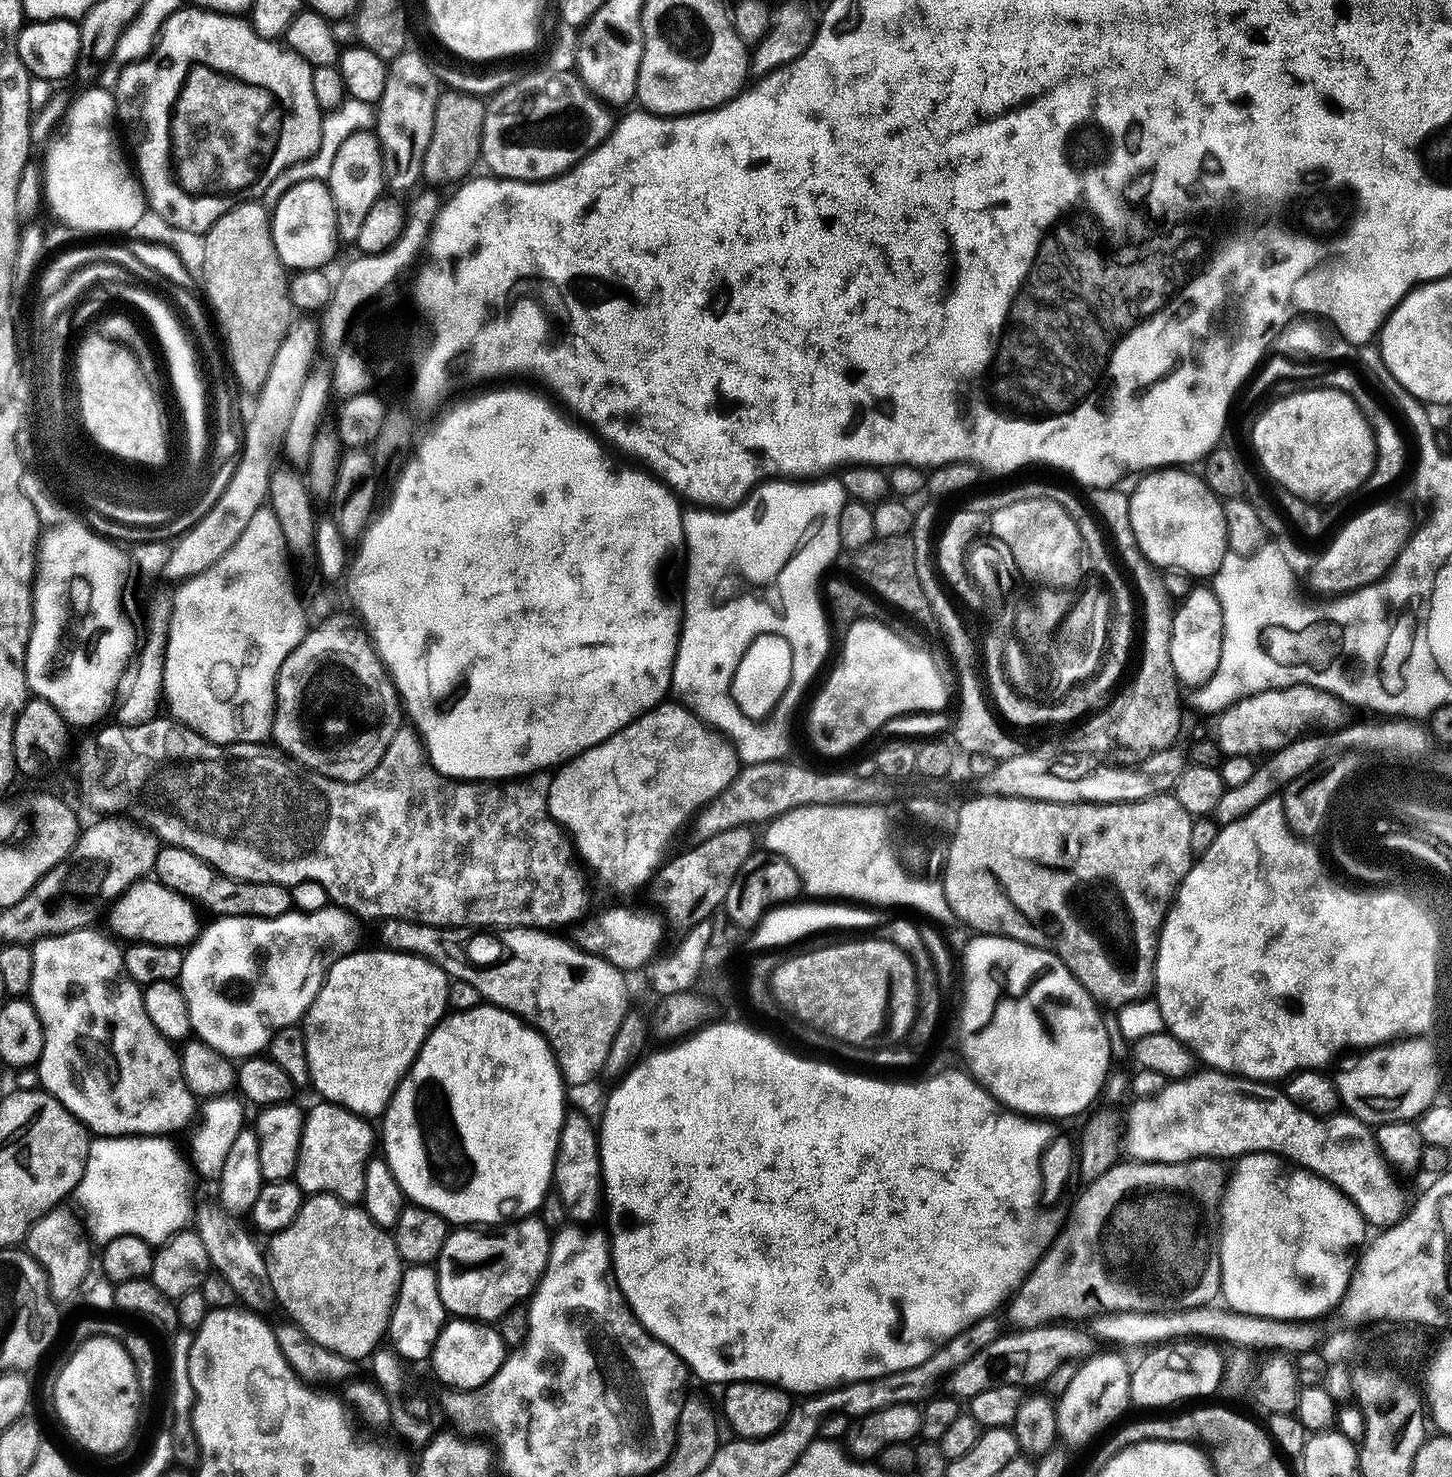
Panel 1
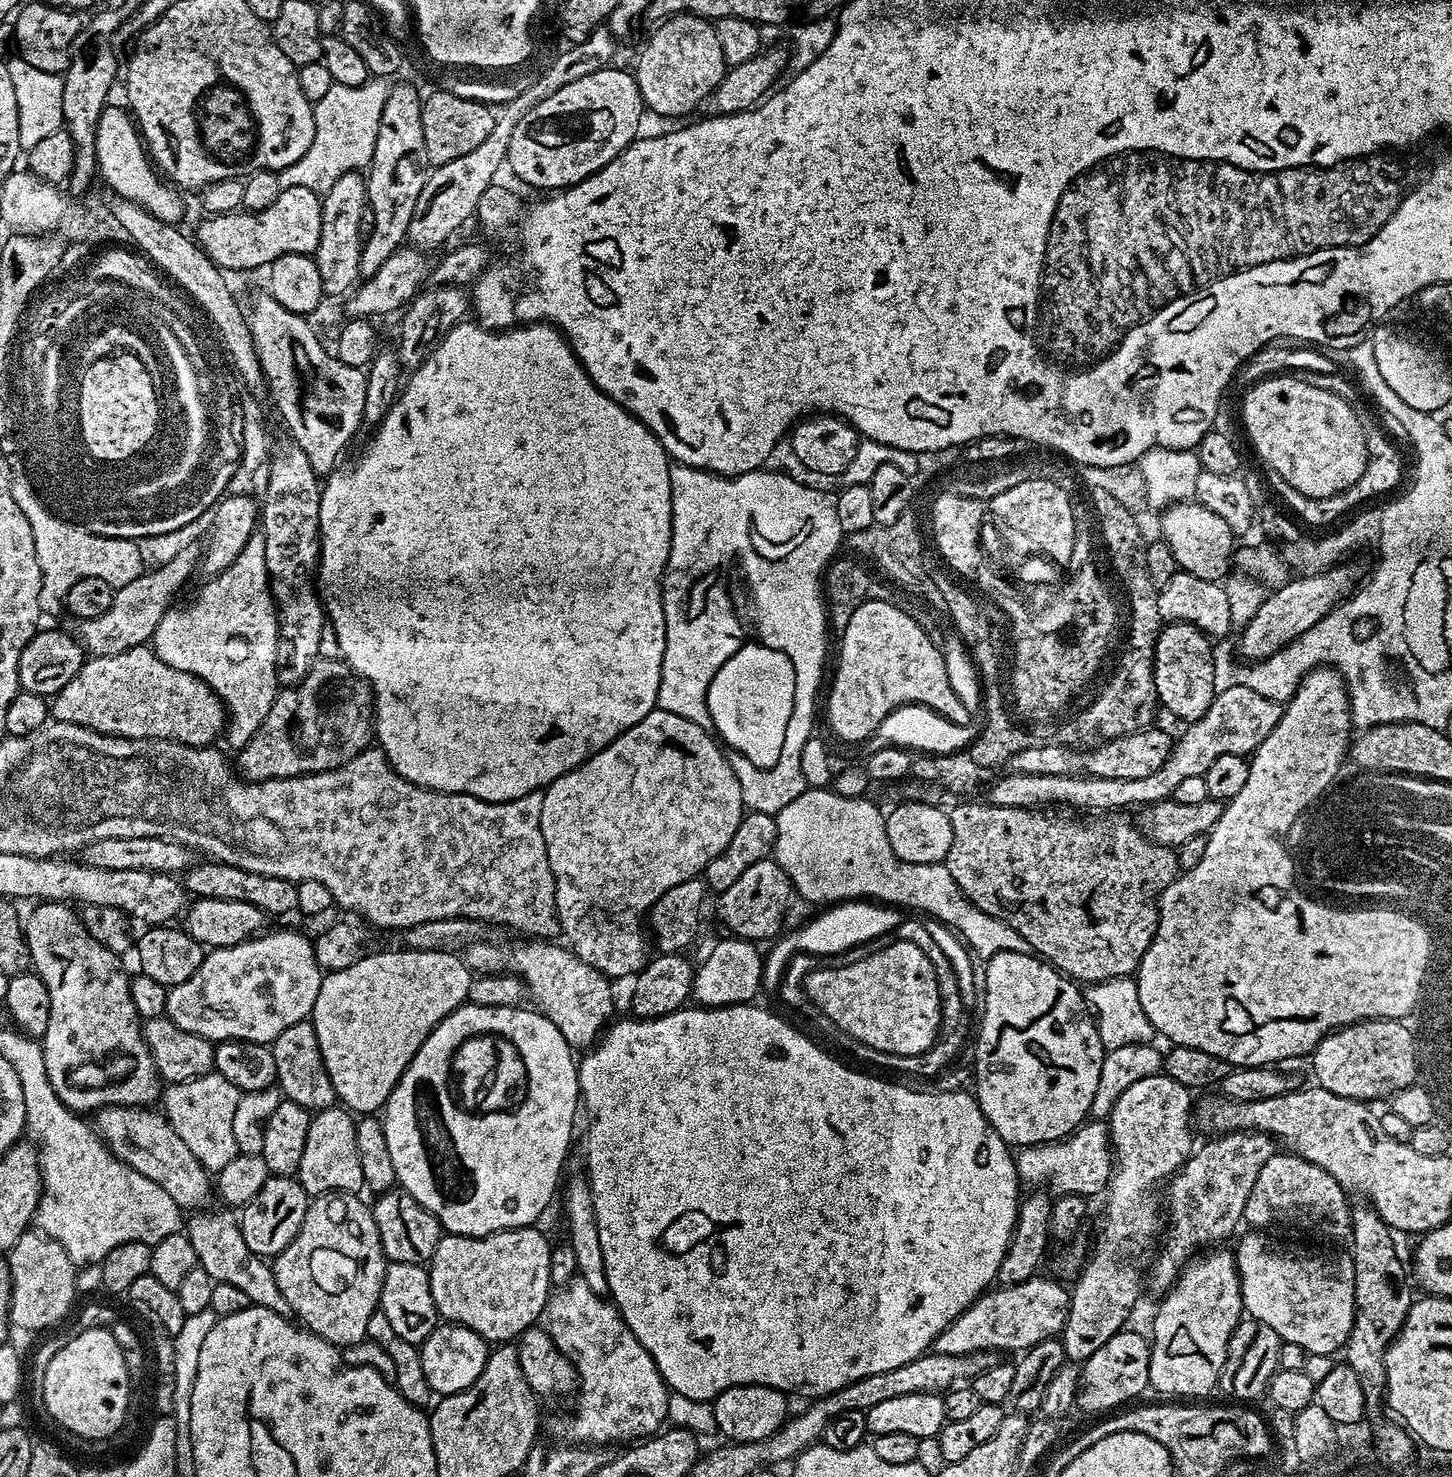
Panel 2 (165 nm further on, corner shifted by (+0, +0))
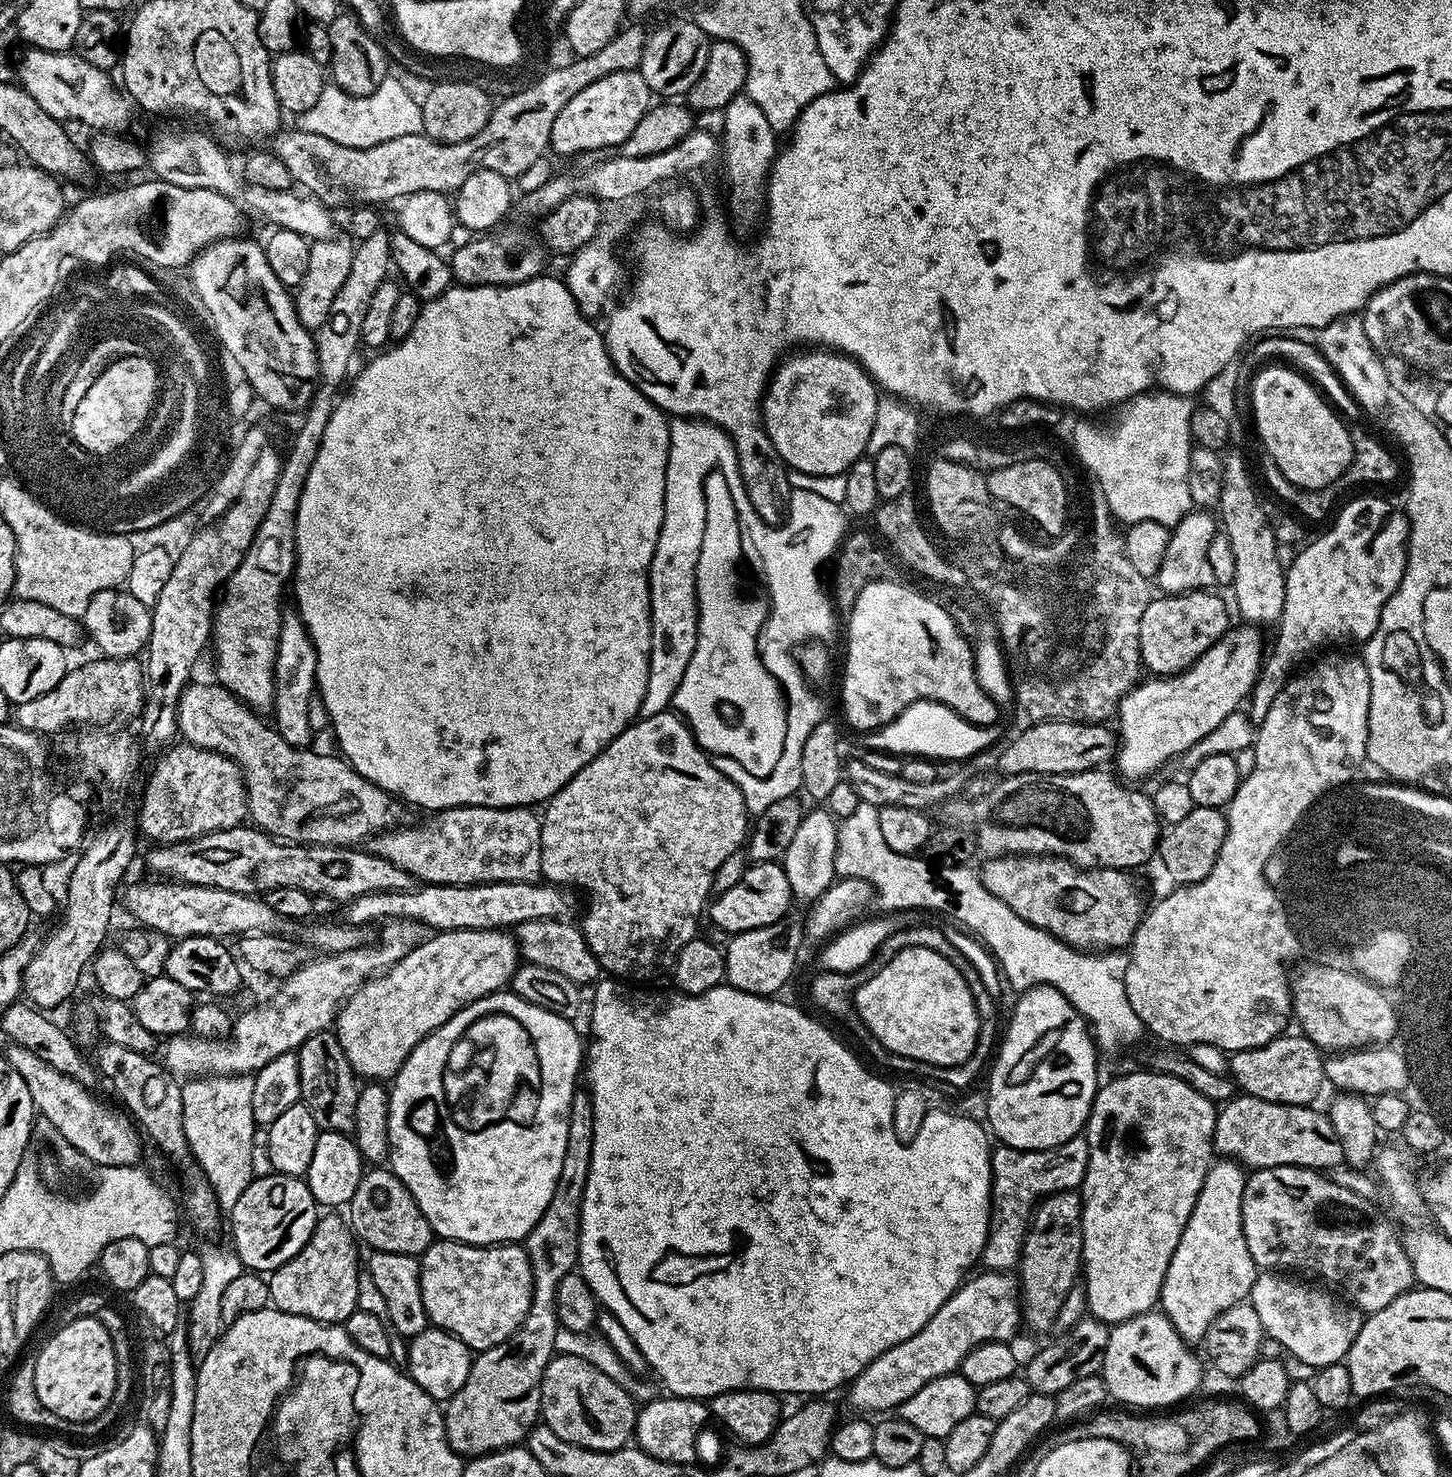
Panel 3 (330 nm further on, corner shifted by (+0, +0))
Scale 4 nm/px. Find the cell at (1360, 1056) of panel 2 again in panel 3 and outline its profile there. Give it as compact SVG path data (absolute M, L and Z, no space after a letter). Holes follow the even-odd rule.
M1308 964L1297 976L1295 973L1290 987L1294 1020L1295 1023L1296 1020L1300 1023L1299 1031L1325 1053L1339 1054L1373 1046L1384 1046L1387 1042L1395 1040L1396 1008L1391 1002L1389 993L1372 981L1365 980L1359 972L1331 968L1328 964Z

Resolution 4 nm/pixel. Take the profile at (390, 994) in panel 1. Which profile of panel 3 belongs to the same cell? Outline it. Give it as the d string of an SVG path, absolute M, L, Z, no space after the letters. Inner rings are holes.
M454 930L429 936L432 937L421 939L397 964L367 980L340 1005L334 1031L353 1072L365 1081L391 1081L408 1055L434 1030L441 1028L466 1006L501 991L511 981L522 960L516 940L504 930Z

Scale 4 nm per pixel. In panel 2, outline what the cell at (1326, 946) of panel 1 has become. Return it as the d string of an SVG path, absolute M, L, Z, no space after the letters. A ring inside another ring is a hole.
M1327 666L1308 673L1298 690L1283 705L1278 726L1274 726L1274 730L1270 730L1270 734L1266 734L1264 741L1251 753L1246 786L1242 786L1242 791L1227 801L1222 818L1218 818L1218 822L1208 833L1206 854L1202 854L1202 862L1198 862L1194 870L1180 872L1160 896L1160 917L1156 933L1140 967L1134 973L1134 979L1138 986L1138 1002L1142 1002L1146 1018L1150 1018L1153 1029L1159 1035L1161 1032L1166 1039L1172 1040L1168 1042L1173 1045L1181 1044L1194 1046L1194 1050L1206 1050L1206 1054L1214 1054L1215 1058L1224 1059L1237 1068L1280 1066L1285 1063L1283 1060L1296 1060L1299 1056L1307 1057L1315 1052L1322 1038L1329 1032L1335 1032L1337 1028L1357 1024L1360 1020L1402 1020L1401 1013L1407 1012L1412 1006L1412 1000L1416 1000L1416 984L1420 984L1420 972L1423 971L1425 957L1428 957L1428 936L1424 936L1424 928L1420 928L1420 924L1412 924L1412 920L1392 922L1384 920L1386 916L1378 920L1376 912L1331 912L1301 899L1295 889L1291 889L1292 867L1288 863L1288 857L1284 855L1284 849L1278 843L1289 821L1296 815L1297 808L1302 805L1302 800L1312 799L1325 785L1333 785L1344 760L1346 764L1353 732L1348 686L1344 683L1344 675Z

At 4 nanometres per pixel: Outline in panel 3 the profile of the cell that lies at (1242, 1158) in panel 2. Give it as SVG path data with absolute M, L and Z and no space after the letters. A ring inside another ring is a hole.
M1237 1094L1216 1113L1216 1125L1212 1142L1215 1151L1224 1158L1235 1158L1245 1169L1277 1168L1293 1164L1295 1168L1331 1170L1342 1164L1340 1139L1334 1134L1334 1126L1327 1115L1316 1106L1284 1105L1278 1102L1263 1101L1262 1098Z

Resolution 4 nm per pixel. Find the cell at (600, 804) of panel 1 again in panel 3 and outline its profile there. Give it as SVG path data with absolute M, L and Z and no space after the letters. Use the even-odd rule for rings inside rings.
M665 710L629 724L622 734L618 734L618 738L611 740L590 763L582 766L582 770L578 770L578 774L574 774L574 778L570 778L570 782L562 786L562 790L553 794L543 809L545 812L542 812L540 822L542 830L540 875L549 884L563 886L565 889L581 888L588 895L588 905L584 908L584 917L578 920L578 927L585 936L594 958L609 977L619 978L624 982L648 982L644 980L652 980L655 976L662 975L664 971L665 975L676 967L676 955L680 953L682 946L697 939L696 927L700 924L700 915L703 912L705 915L709 907L710 897L713 895L712 883L714 874L718 874L718 866L722 866L722 862L726 862L730 854L741 851L749 835L750 813L742 790L728 777L723 767L715 768L712 763L713 757L696 743L696 738L687 723L681 717L679 720L672 710Z

